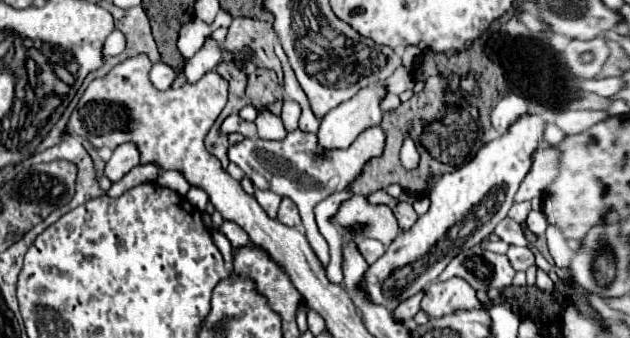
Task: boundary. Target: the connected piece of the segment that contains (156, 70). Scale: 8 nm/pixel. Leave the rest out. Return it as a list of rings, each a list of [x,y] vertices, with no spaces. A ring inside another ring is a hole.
[[[164,63],[154,65],[152,71],[150,71],[150,81],[152,81],[152,85],[158,91],[166,91],[170,87],[172,79],[174,79],[174,69],[168,67],[168,65],[164,65]]]

